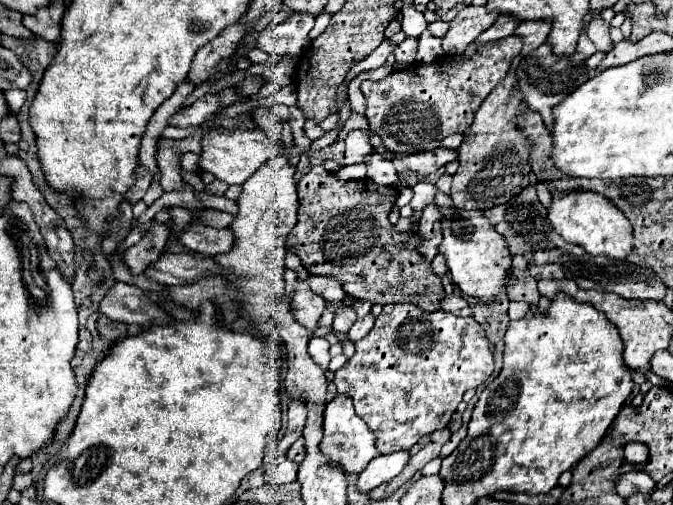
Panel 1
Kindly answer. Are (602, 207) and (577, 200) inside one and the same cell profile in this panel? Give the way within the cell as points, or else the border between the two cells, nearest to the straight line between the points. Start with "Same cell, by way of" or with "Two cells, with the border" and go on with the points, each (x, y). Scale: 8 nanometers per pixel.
Same cell, by way of (587, 211)

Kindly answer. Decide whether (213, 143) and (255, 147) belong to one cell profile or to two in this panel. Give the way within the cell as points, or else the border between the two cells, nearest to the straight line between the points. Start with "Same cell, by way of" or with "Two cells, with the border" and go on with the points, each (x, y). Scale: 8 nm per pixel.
Same cell, by way of (237, 149)

